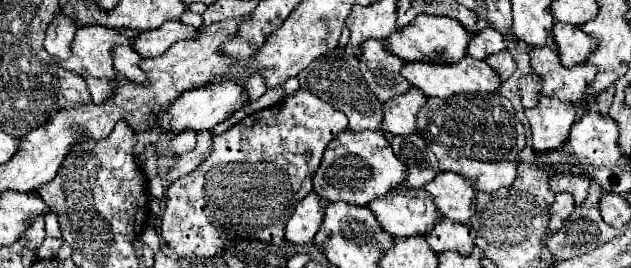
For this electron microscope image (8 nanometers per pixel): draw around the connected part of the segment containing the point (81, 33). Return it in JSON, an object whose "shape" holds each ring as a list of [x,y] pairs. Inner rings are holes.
{"shape":[[[90,25],[90,27],[80,27],[74,35],[74,43],[70,45],[70,57],[68,59],[54,59],[62,69],[68,69],[76,75],[80,75],[90,91],[92,103],[102,103],[112,91],[110,91],[110,79],[116,77],[114,65],[112,65],[112,49],[120,43],[120,45],[132,45],[134,39],[126,39],[124,35],[120,35],[118,31],[110,29],[110,27],[102,27],[102,25]]]}

